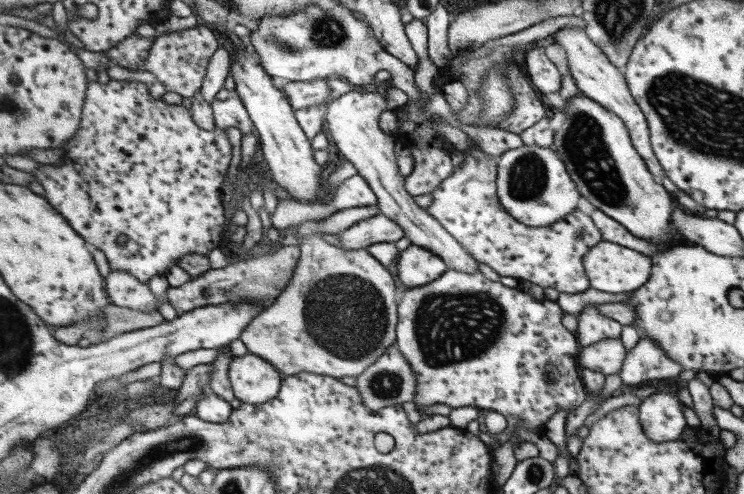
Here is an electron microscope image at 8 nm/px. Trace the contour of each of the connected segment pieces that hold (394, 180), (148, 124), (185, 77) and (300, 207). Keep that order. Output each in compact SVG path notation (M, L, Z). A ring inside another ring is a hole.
M353 91L342 94L327 107L326 121L328 132L338 146L341 155L349 159L359 170L359 174L367 180L369 187L378 196L381 211L389 219L399 223L405 229L405 236L411 244L427 248L441 256L447 262L448 270L459 270L475 274L479 272L479 261L467 249L447 232L437 218L433 218L427 209L421 208L415 197L406 190L406 177L399 173L397 154L393 152L396 139L383 132L377 121L387 110L385 97L374 92Z
M109 80L105 84L101 82L89 82L88 95L85 98L83 118L81 118L81 128L71 140L62 147L63 156L57 164L41 164L34 172L36 180L38 180L45 190L45 197L48 202L56 208L68 221L73 225L78 233L87 241L87 244L101 250L105 254L110 269L127 270L141 282L149 282L153 276L157 274L165 275L170 268L179 264L179 259L189 253L201 253L209 255L209 252L219 248L221 240L223 240L225 231L225 210L221 206L221 186L231 158L233 158L233 146L227 139L226 130L221 130L216 126L214 130L207 131L199 128L193 118L191 112L182 104L166 104L162 98L155 100L151 94L151 85L137 81L125 80ZM124 234L127 238L123 245L117 244L117 238Z
M203 25L183 31L160 34L153 44L148 59L145 59L144 66L141 68L129 66L128 69L150 72L157 81L167 86L169 92L177 92L182 98L188 98L192 101L195 94L201 91L204 86L212 57L221 48L222 42L218 38L215 29Z
M281 199L270 218L274 228L291 229L307 222L307 220L313 222L324 217L322 202L302 203L302 201L295 201L295 199Z

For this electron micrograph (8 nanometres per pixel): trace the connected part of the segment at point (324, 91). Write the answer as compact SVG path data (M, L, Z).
M329 78L325 80L297 81L287 83L282 89L288 93L288 98L294 109L302 109L313 105L327 103L333 90L329 88Z

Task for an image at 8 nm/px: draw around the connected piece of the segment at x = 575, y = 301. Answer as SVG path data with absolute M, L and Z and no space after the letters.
M589 287L573 294L558 292L555 302L561 304L561 308L564 309L565 313L577 315L577 312L581 312L581 310L583 310L585 306L589 306L589 304L625 302L625 299L629 297L629 293L633 293L633 291L621 292L621 294L609 294L607 292L599 292L599 290Z

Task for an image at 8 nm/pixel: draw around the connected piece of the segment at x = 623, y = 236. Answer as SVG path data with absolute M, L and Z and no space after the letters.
M594 209L589 214L589 218L599 229L600 236L604 241L621 245L625 248L636 249L637 252L645 256L653 256L657 252L655 244L649 244L647 239L637 238L632 233L627 232L623 226L613 220L608 214Z

